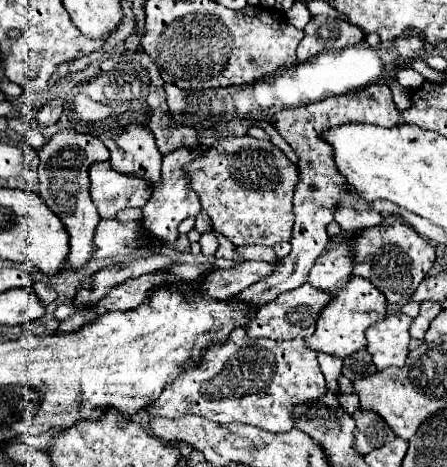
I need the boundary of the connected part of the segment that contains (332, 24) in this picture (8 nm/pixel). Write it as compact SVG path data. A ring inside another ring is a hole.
M313 16L303 32L305 36L297 46L297 62L305 62L327 50L355 46L365 38L357 26L331 16Z

